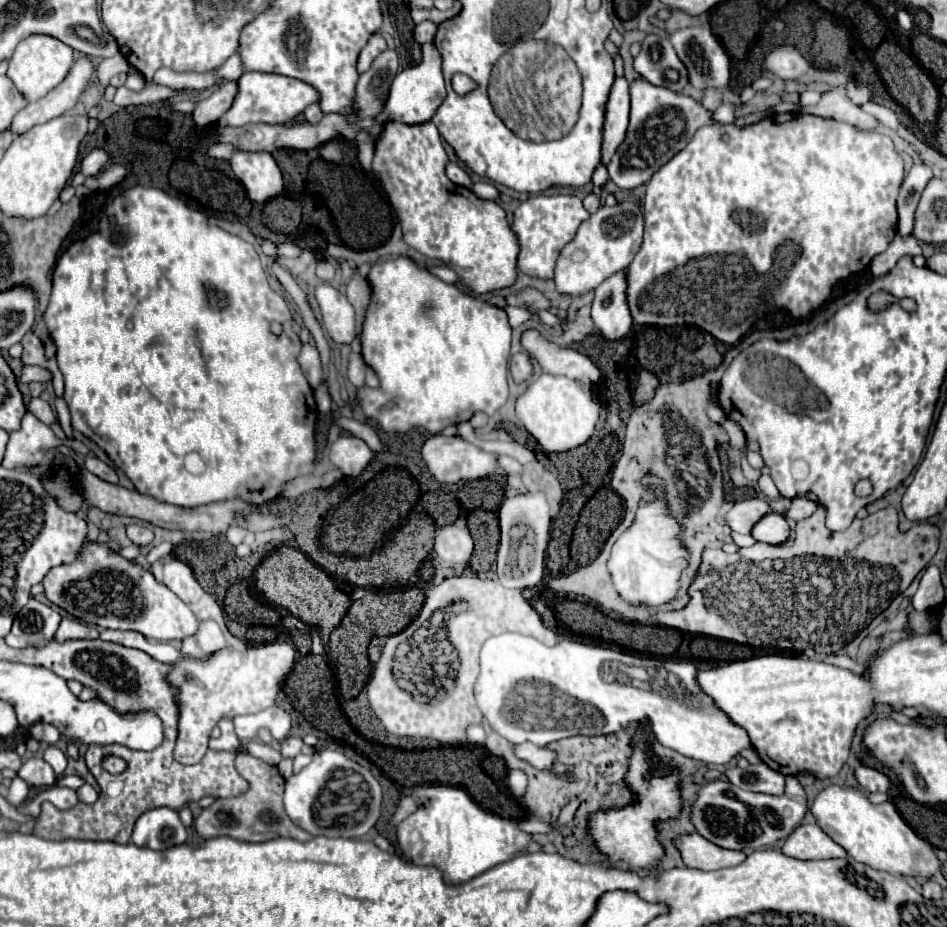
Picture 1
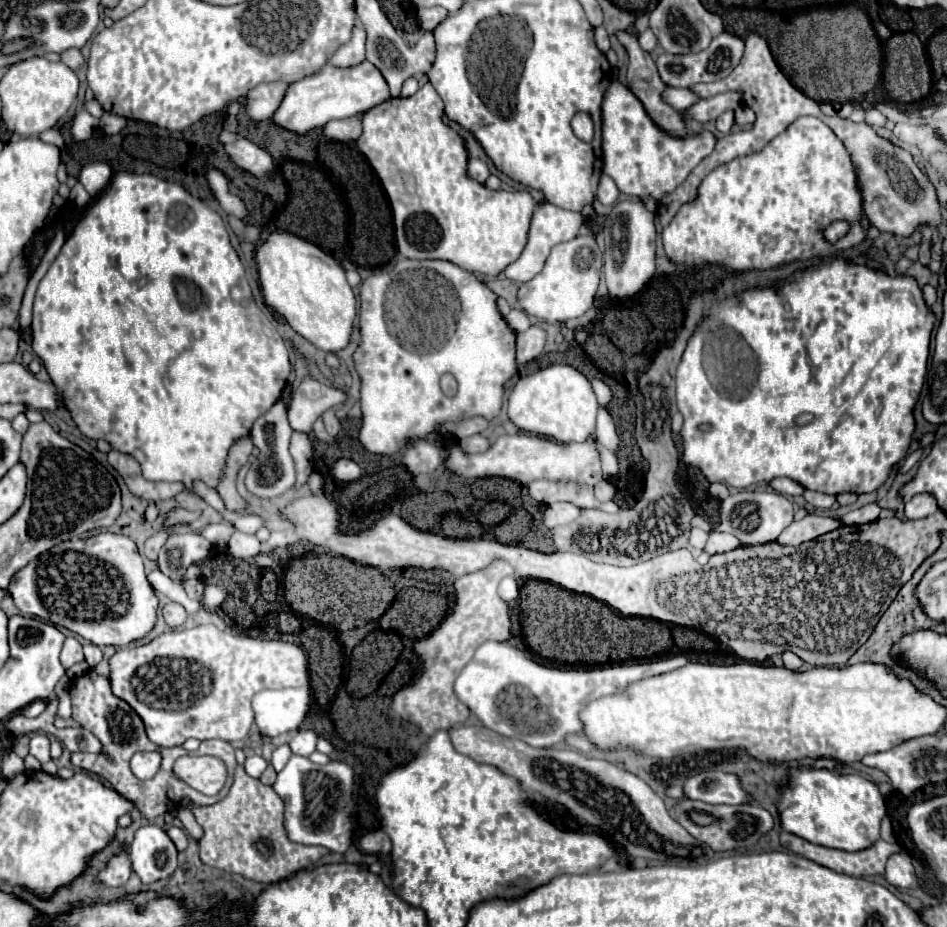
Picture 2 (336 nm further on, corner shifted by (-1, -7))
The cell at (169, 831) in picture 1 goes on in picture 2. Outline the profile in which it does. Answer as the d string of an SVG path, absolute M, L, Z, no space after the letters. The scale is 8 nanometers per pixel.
M146 825L134 835L130 861L138 879L148 885L174 873L176 847L164 829L156 825Z

